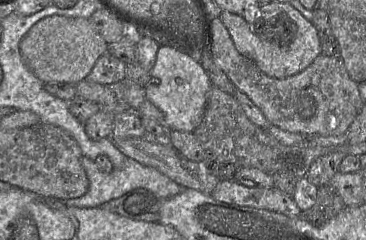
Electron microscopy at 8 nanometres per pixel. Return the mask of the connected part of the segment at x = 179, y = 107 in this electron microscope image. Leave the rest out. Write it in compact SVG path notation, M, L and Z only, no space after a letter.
M160 46L145 88L145 96L146 100L164 113L169 130L193 132L203 119L211 87L208 73L193 55Z

